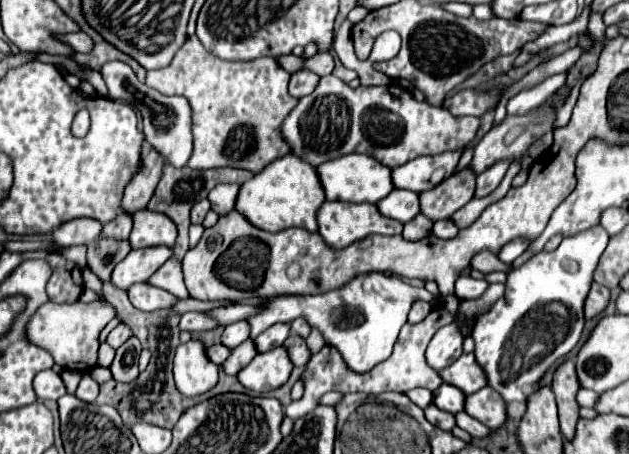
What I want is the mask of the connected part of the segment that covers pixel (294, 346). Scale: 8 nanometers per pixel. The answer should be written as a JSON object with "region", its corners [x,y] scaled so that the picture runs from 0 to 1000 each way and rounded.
{"region":[[[463,733],[463,738],[456,742],[450,762],[459,773],[459,786],[463,786],[466,804],[469,804],[469,813],[466,813],[456,848],[450,852],[456,866],[447,874],[447,883],[450,883],[450,892],[456,892],[456,888],[463,888],[463,852],[466,852],[466,844],[479,830],[485,804],[494,795],[494,773],[491,773],[485,747],[475,742],[475,738],[469,738],[469,733]]]}

